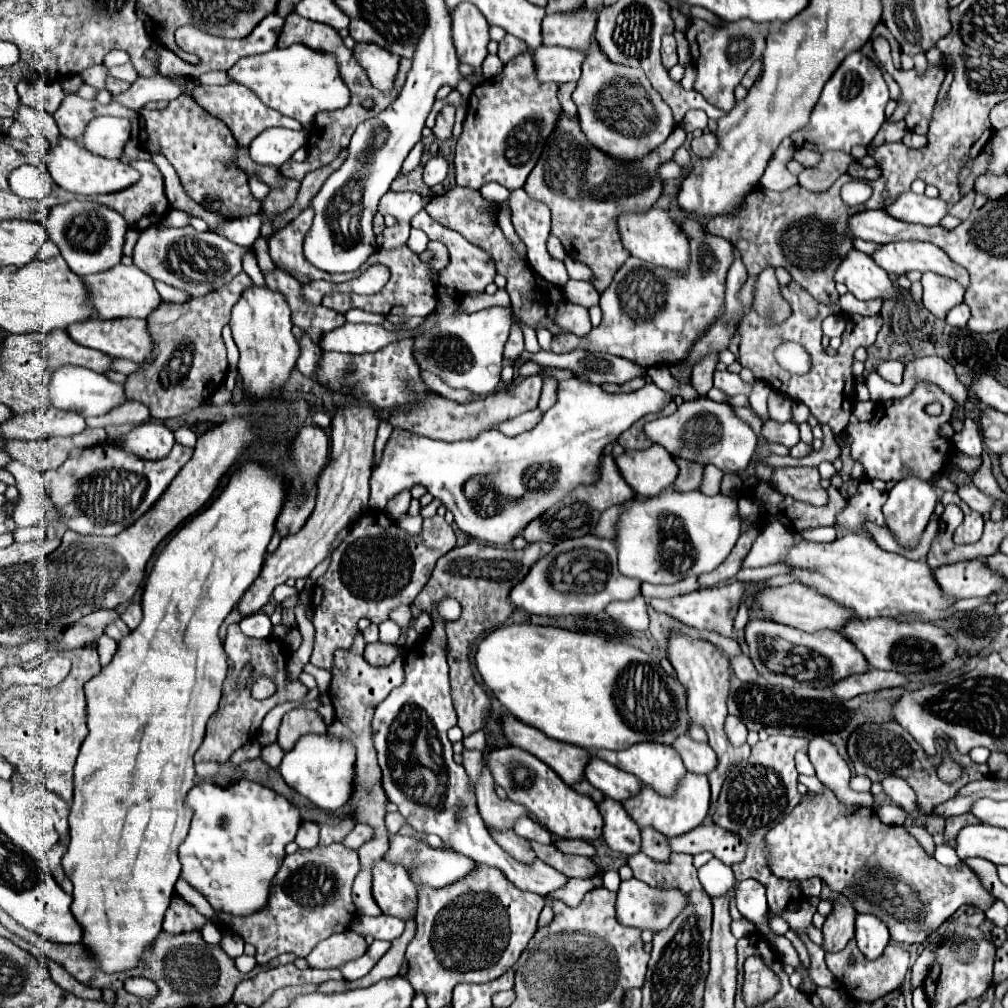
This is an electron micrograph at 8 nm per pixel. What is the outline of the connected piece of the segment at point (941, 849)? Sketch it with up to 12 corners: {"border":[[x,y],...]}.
{"border":[[937,844],[933,856],[945,866],[959,864],[949,844]]}

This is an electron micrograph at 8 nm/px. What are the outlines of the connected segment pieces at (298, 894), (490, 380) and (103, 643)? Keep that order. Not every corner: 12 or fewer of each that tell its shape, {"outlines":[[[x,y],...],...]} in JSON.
{"outlines":[[[355,850],[285,856],[265,908],[205,918],[173,896],[163,930],[227,926],[257,948],[305,958],[355,918]],[[511,306],[455,314],[415,338],[419,368],[477,396],[495,392]],[[107,634],[97,638],[101,664],[107,666],[117,650],[117,642]]]}

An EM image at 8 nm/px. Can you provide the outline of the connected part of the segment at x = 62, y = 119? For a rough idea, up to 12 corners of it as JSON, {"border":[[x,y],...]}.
{"border":[[67,94],[53,114],[61,136],[79,140],[97,116],[137,117],[111,102]]}

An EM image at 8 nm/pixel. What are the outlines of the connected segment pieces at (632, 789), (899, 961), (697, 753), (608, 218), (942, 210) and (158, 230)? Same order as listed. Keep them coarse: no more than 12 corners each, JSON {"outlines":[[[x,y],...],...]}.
{"outlines":[[[597,756],[585,778],[617,802],[637,794],[641,782]],[[855,940],[826,953],[851,1000],[873,1002],[901,986],[909,952],[889,944],[869,962]],[[689,734],[677,738],[673,748],[689,772],[707,774],[717,756],[707,742]],[[559,114],[523,188],[603,292],[629,258],[623,210],[657,202],[683,144],[619,160]],[[903,192],[885,212],[903,222],[937,226],[947,202]],[[155,224],[133,262],[191,298],[227,286],[247,248]]]}

